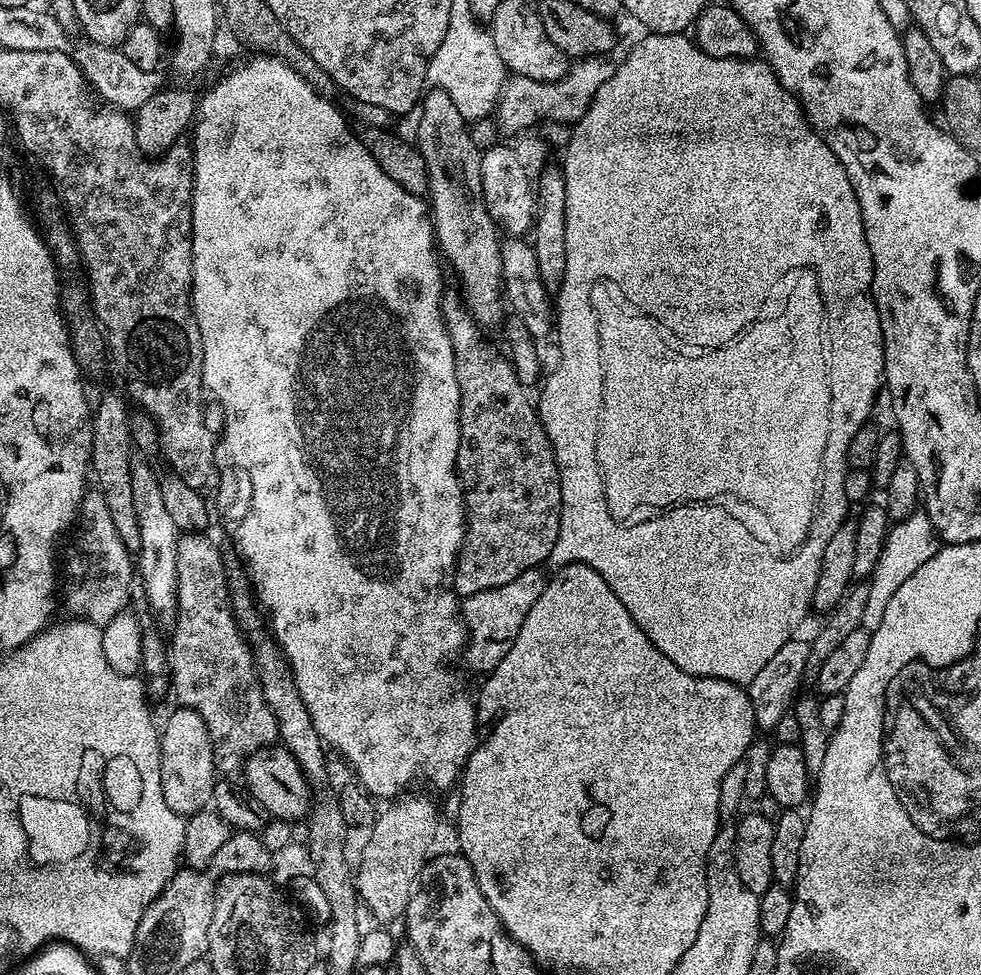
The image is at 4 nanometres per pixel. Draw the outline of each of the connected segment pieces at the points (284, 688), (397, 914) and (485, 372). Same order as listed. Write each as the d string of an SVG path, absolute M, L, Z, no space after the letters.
M229 567L226 576L230 607L236 613L236 623L239 624L240 631L244 633L252 649L252 661L256 667L256 676L260 680L260 688L276 719L279 743L296 759L309 785L313 789L320 788L328 780L328 760L324 757L326 745L314 730L314 722L298 694L298 686L292 677L292 668L289 667L288 660L284 657L284 652L276 643L271 631L266 627L265 617L254 599L254 592L245 569Z
M412 794L393 799L389 803L392 805L375 817L375 823L367 833L368 845L360 856L360 872L358 868L354 876L363 907L368 907L376 922L384 926L388 926L391 920L399 921L403 917L416 877L433 851L432 839L436 836L435 806L424 796L408 795Z
M455 287L443 289L440 297L440 313L444 319L444 325L448 331L448 337L454 350L454 374L458 378L458 394L460 395L460 445L456 455L456 474L460 477L460 486L464 489L464 515L466 527L464 529L464 544L460 547L460 555L456 557L456 566L450 577L451 587L457 597L473 596L479 592L485 592L498 586L506 586L506 582L514 582L520 574L531 568L540 568L543 560L547 561L554 550L554 542L558 542L558 526L560 525L560 475L556 465L556 455L552 449L552 443L544 433L544 425L541 424L537 409L528 401L525 385L518 382L516 372L511 363L505 357L500 357L486 341L480 340L481 325L477 324L468 307L464 304L463 295Z

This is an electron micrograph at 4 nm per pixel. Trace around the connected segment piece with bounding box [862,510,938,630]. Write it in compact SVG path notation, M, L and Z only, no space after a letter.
M917 510L904 520L895 521L889 527L882 554L867 581L866 611L862 613L863 627L871 630L878 626L878 622L882 622L882 614L886 614L886 605L890 598L894 598L894 590L898 590L898 586L902 586L902 582L906 582L906 578L910 578L910 574L918 570L918 566L930 562L930 558L937 550L936 528L930 522L927 511Z

